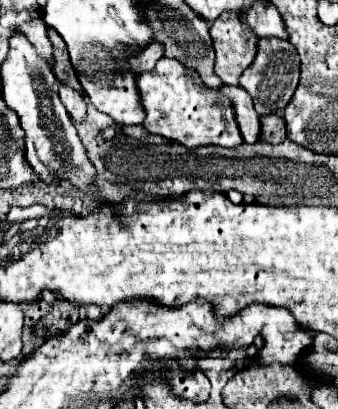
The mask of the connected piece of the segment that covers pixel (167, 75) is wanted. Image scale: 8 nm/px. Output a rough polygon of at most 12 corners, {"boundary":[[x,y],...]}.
{"boundary":[[173,58],[139,74],[143,126],[187,148],[243,142],[219,90]]}

